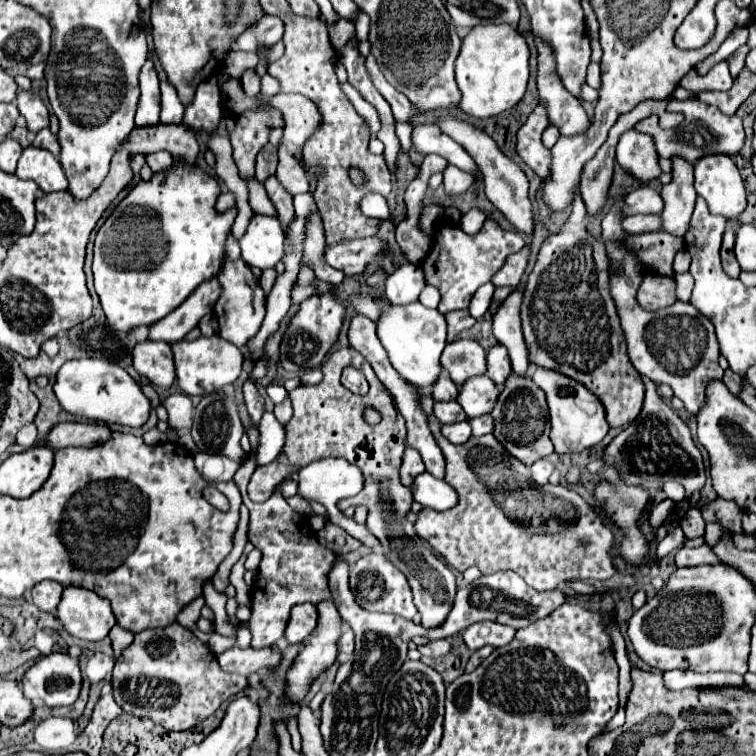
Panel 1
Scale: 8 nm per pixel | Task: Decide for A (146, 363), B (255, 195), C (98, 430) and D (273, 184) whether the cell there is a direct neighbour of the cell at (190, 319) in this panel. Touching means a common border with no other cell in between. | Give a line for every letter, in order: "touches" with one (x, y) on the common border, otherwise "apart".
A: touches (159, 340)
B: apart
C: apart
D: apart

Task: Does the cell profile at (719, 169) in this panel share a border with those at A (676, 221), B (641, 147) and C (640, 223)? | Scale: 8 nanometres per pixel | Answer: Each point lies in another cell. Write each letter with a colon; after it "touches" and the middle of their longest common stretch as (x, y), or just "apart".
A: touches (694, 180)
B: apart
C: apart

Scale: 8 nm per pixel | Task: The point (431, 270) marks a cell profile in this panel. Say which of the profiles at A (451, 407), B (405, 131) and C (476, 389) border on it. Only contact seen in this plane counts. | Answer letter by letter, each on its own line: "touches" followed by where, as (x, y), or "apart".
A: apart
B: apart
C: apart

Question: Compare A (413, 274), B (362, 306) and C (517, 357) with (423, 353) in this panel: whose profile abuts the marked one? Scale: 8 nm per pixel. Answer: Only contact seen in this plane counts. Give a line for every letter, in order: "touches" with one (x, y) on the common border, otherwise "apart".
A: touches (397, 303)
B: touches (377, 306)
C: apart

